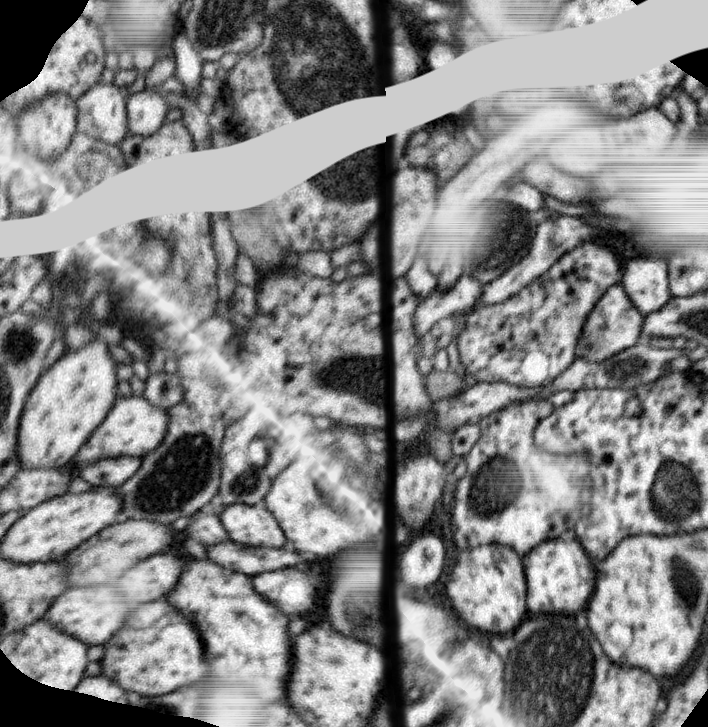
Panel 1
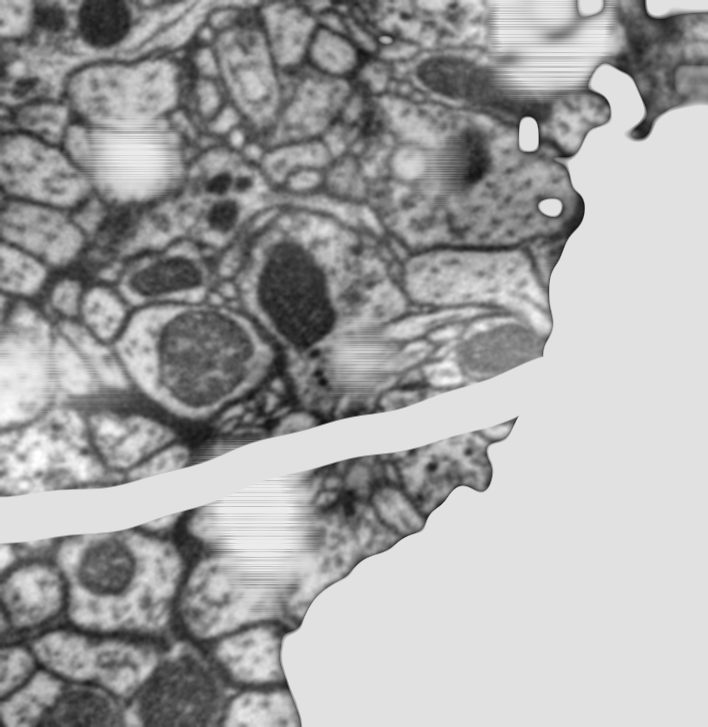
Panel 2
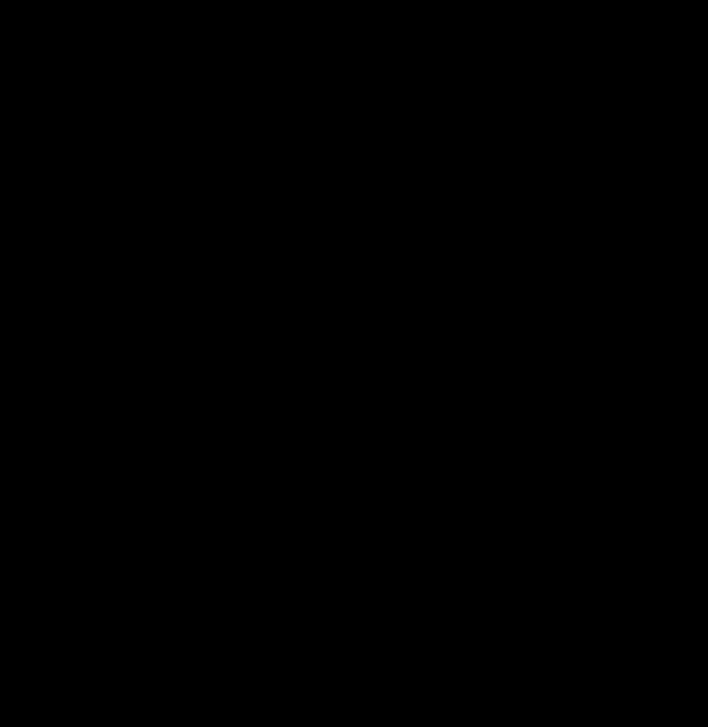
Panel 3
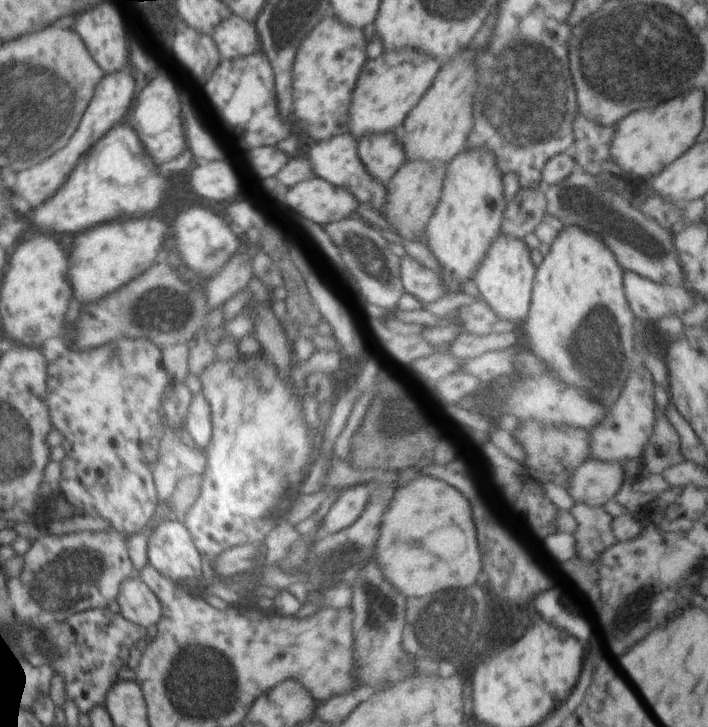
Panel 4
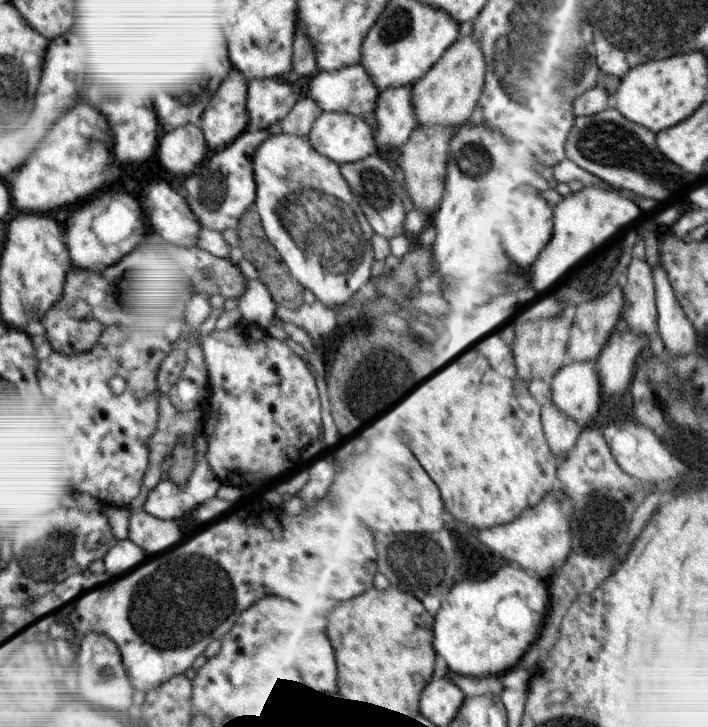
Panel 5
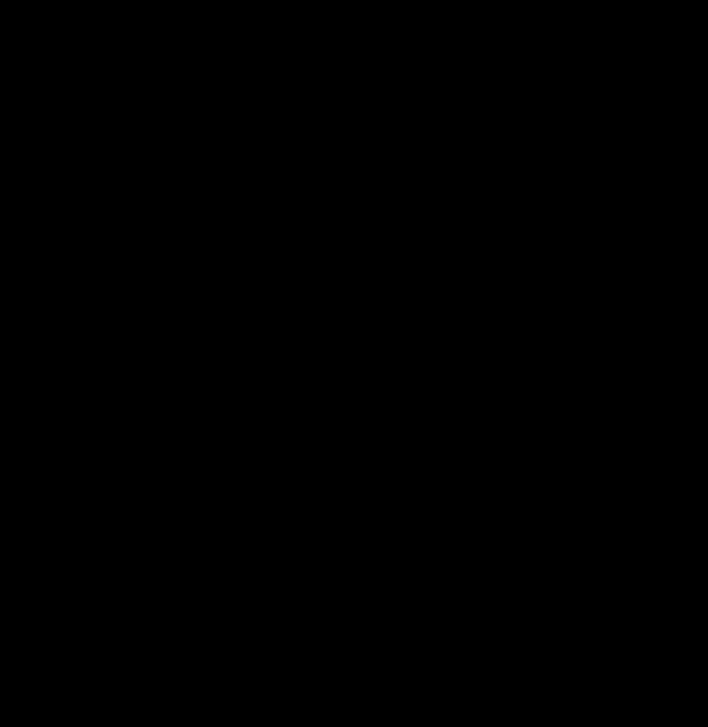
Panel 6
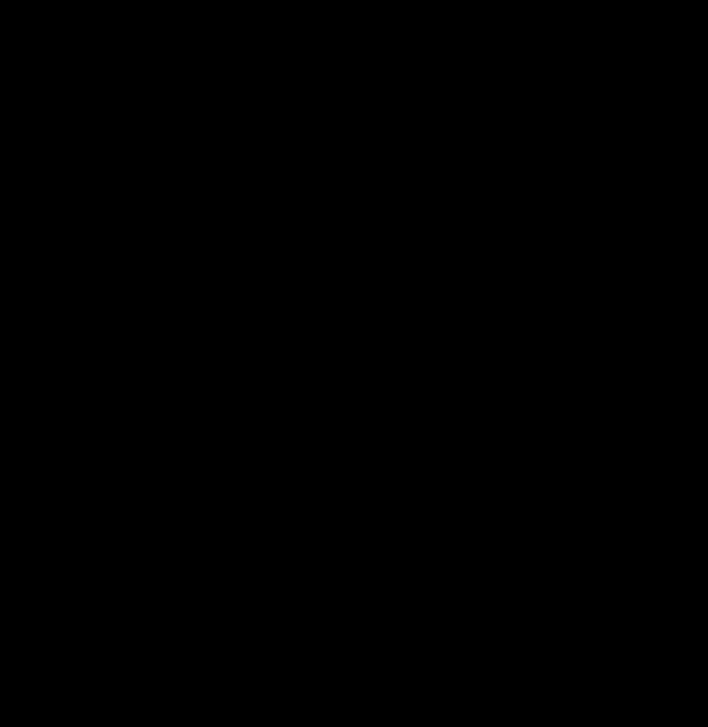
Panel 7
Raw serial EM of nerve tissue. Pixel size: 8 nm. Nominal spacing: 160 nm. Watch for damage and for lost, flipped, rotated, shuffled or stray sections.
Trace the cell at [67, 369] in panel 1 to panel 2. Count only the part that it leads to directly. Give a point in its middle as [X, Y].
[128, 96]

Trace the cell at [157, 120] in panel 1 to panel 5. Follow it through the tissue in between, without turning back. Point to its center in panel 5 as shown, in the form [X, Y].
[576, 390]

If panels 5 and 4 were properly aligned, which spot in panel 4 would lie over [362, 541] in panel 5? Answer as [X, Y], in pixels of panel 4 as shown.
[382, 624]

